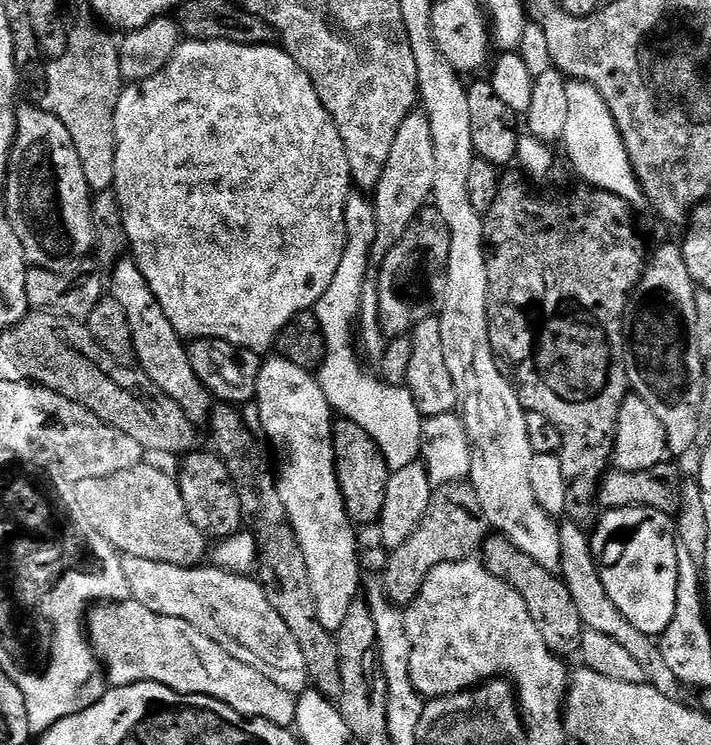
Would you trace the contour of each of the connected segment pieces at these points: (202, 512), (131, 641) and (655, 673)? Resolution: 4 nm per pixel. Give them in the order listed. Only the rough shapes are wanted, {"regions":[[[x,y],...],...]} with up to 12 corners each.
{"regions":[[[215,451],[178,471],[186,514],[205,537],[244,524],[238,490]],[[87,613],[111,687],[158,682],[291,729],[296,697],[182,618]],[[559,525],[558,572],[585,629],[619,642],[645,684],[677,699],[659,643],[610,602],[589,533]]]}

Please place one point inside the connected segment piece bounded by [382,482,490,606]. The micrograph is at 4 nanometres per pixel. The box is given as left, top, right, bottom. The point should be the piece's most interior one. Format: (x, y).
(453, 528)

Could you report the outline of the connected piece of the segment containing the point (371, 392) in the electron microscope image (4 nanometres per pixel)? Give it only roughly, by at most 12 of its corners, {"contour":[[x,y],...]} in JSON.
{"contour":[[346,202],[346,250],[314,309],[333,413],[374,438],[389,473],[421,459],[425,417],[407,387],[360,365],[375,206]]}

